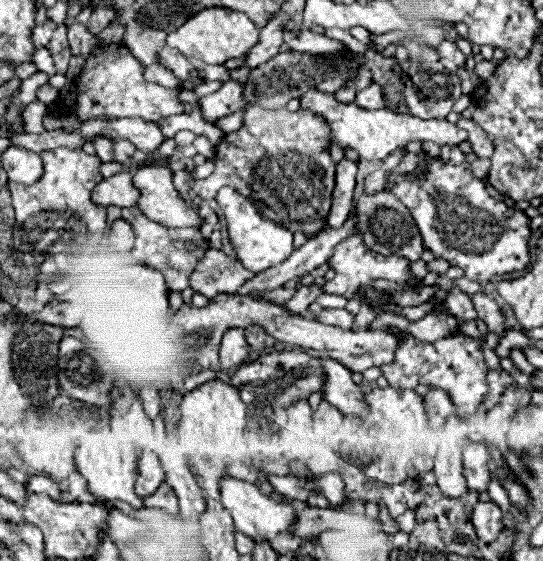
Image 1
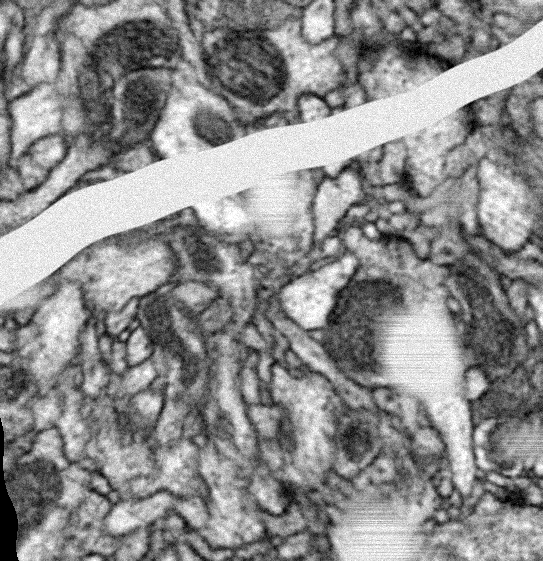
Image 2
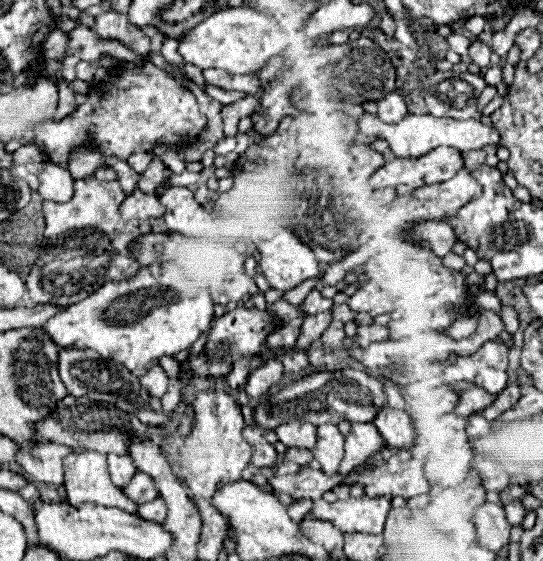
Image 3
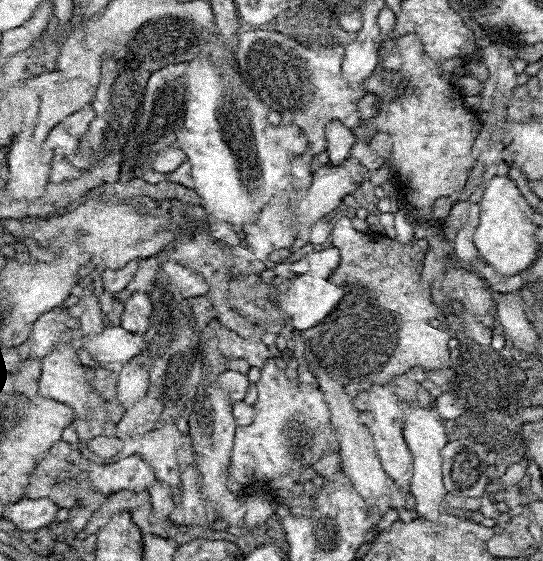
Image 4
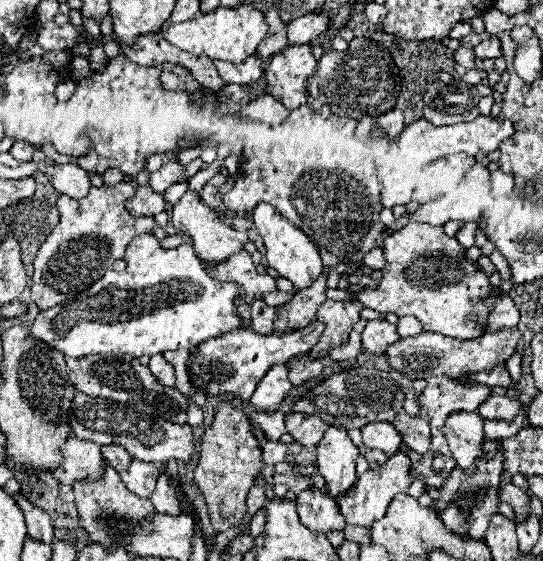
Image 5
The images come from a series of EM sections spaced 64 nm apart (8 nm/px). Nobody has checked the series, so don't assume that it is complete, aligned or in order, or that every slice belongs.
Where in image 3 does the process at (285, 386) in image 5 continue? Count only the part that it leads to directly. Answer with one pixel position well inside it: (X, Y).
(267, 376)

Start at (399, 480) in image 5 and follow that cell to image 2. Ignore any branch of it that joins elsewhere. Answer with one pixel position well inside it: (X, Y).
(71, 426)

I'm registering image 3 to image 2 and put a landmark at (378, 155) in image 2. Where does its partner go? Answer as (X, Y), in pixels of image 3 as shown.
(154, 161)

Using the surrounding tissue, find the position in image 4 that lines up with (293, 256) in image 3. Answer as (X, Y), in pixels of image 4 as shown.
(315, 304)

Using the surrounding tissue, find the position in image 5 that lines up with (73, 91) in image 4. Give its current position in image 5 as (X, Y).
(90, 465)

